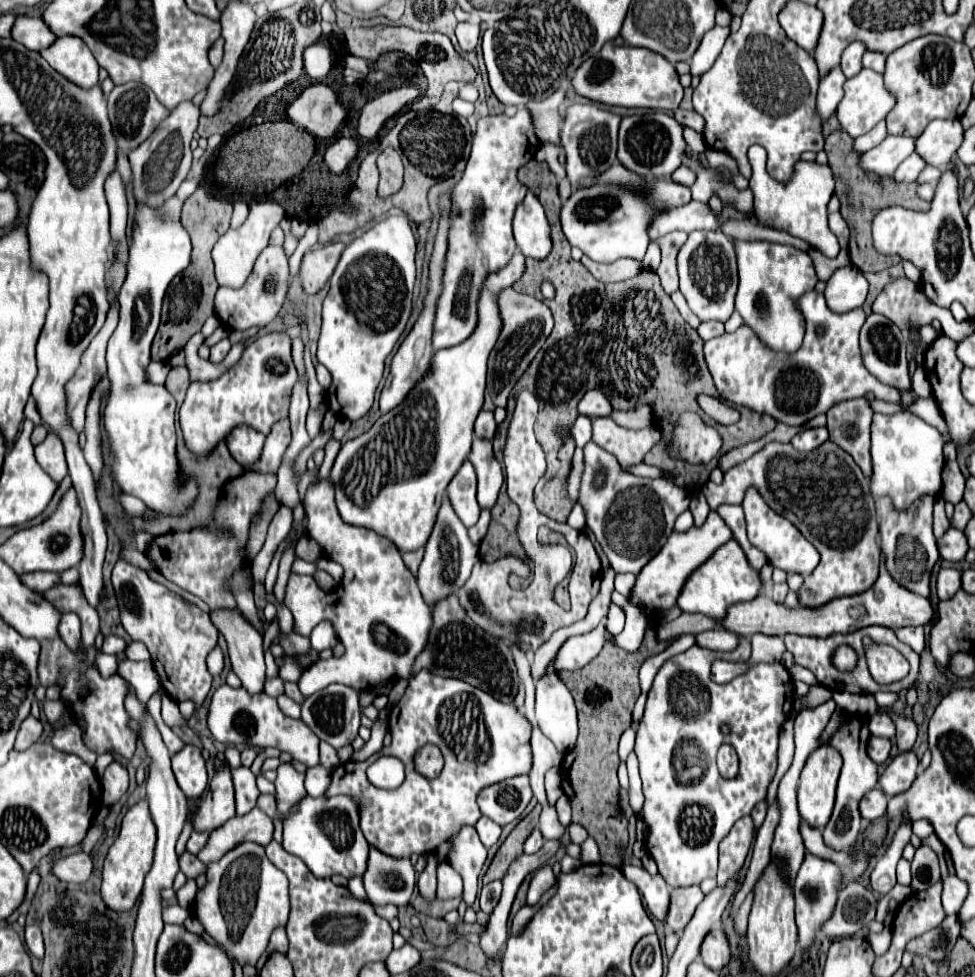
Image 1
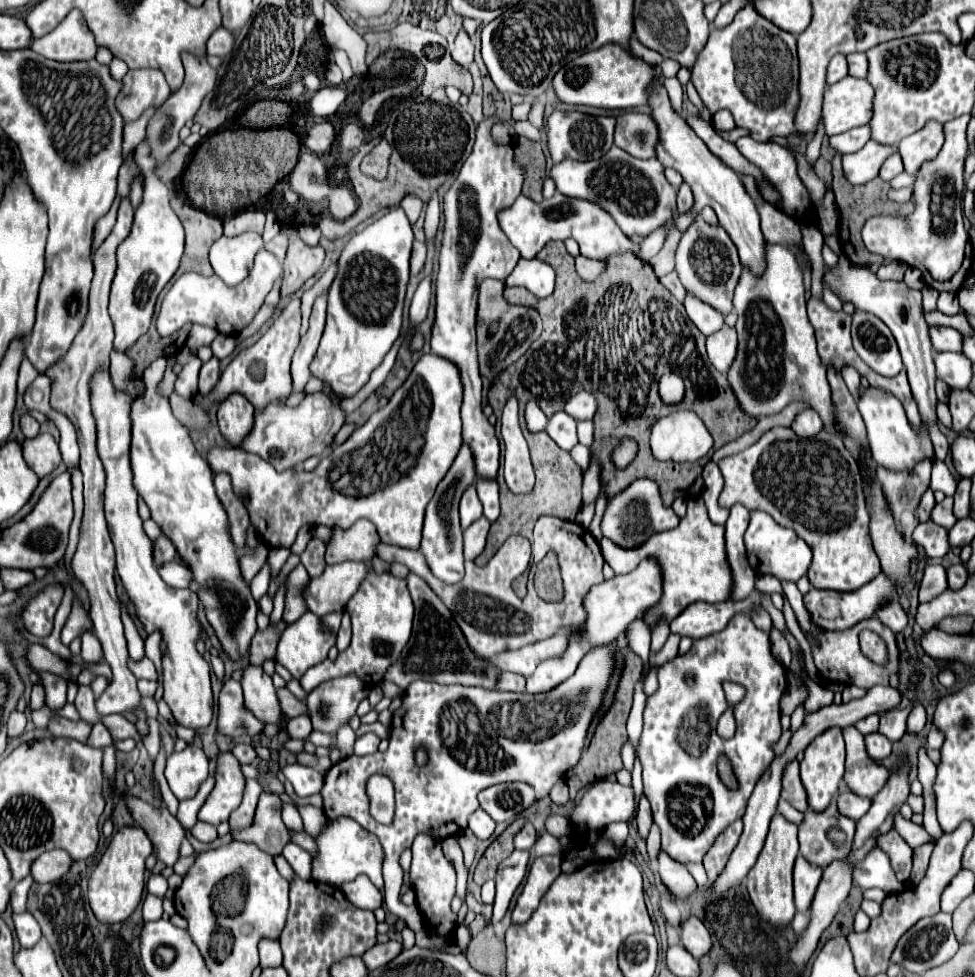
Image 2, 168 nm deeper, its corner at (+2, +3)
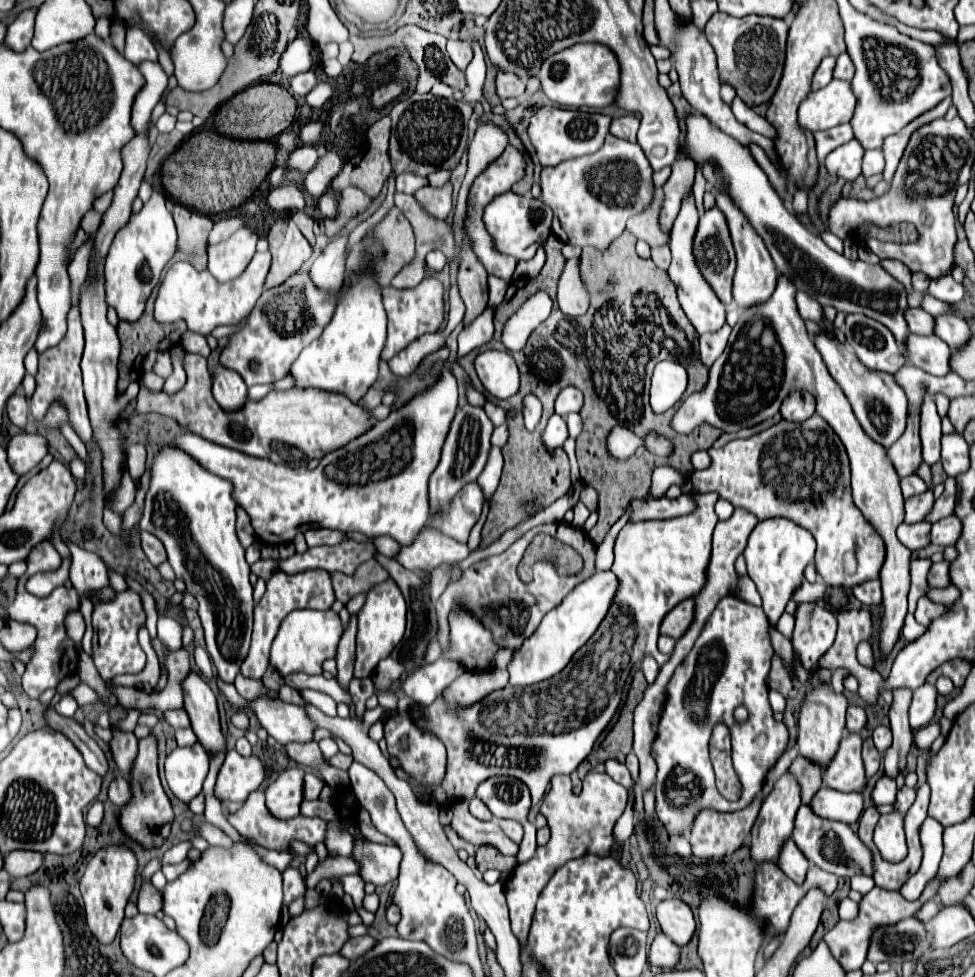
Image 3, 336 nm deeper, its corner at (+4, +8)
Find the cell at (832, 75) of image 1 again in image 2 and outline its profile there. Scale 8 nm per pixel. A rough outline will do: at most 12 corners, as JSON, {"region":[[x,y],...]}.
{"region":[[819,123],[815,135],[811,137],[805,157],[813,167],[819,159],[821,139],[825,135],[823,123]]}

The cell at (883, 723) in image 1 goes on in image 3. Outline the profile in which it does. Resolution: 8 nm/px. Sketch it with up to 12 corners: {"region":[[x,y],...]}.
{"region":[[859,706],[847,708],[847,730],[861,732],[867,714]]}

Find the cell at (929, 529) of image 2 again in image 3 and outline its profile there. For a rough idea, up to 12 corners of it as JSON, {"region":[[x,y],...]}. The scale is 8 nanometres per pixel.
{"region":[[901,524],[897,538],[911,550],[931,544],[931,524]]}

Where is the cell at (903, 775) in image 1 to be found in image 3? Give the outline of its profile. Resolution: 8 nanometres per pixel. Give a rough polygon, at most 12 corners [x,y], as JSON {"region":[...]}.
{"region":[[849,732],[823,782],[841,792],[867,788],[863,738]]}

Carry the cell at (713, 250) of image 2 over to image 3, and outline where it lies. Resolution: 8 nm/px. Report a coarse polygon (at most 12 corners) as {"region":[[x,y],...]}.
{"region":[[699,218],[693,256],[717,298],[731,302],[735,274],[727,222]]}

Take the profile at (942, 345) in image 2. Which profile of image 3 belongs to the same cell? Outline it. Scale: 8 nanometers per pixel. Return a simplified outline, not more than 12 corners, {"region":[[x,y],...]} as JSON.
{"region":[[911,308],[907,324],[913,334],[935,334],[935,318]]}

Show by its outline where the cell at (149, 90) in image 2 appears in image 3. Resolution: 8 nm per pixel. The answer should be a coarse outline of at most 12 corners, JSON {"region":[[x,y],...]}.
{"region":[[141,30],[127,32],[123,54],[133,66],[157,62],[157,50]]}

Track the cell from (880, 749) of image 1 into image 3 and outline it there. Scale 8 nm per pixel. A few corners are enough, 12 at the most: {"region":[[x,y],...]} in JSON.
{"region":[[887,726],[873,730],[873,742],[883,754],[891,746],[891,730]]}

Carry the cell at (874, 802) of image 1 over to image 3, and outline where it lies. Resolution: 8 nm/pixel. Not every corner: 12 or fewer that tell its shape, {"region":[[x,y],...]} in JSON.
{"region":[[823,786],[811,800],[815,814],[855,824],[863,812],[859,792]]}

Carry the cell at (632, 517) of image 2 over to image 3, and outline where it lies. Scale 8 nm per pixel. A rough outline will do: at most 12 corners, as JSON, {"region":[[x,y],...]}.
{"region":[[689,494],[675,500],[631,500],[629,522],[669,520],[693,510]]}

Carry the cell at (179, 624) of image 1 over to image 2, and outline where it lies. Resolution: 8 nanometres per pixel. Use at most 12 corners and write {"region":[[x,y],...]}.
{"region":[[89,383],[117,573],[147,633],[161,629],[165,703],[213,719],[197,595],[165,585],[129,463],[133,395]]}

